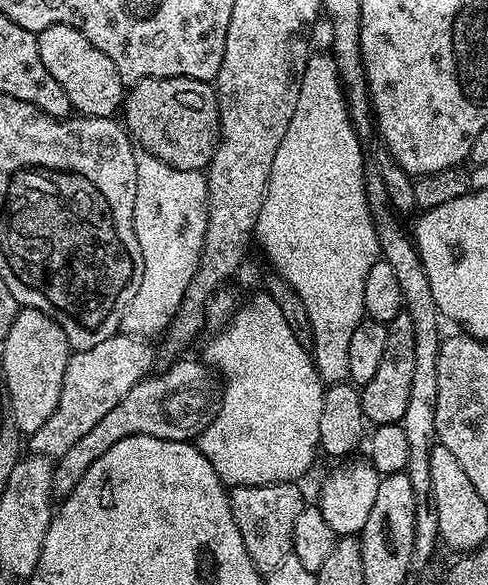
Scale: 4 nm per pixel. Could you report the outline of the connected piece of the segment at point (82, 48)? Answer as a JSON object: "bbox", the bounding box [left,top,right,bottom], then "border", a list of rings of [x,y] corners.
{"bbox":[36,25,127,119],"border":[[[51,25],[36,32],[36,37],[39,57],[43,57],[47,73],[51,73],[55,81],[59,81],[59,89],[63,89],[70,108],[78,116],[111,119],[122,110],[127,87],[119,77],[119,69],[115,69],[111,57],[95,49],[95,45],[91,45],[91,41],[87,41],[87,37],[79,33],[79,29],[67,25]]]}

